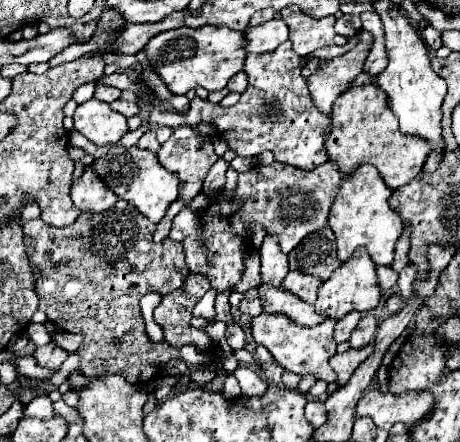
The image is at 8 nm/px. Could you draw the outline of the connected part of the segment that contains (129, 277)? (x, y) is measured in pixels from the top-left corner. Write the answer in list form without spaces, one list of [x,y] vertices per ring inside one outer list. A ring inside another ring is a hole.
[[[118,200],[114,208],[106,212],[82,212],[76,222],[64,228],[54,228],[44,224],[40,218],[30,220],[24,224],[24,244],[26,254],[32,264],[34,274],[34,290],[40,298],[40,310],[48,316],[50,322],[56,324],[58,330],[78,332],[82,334],[82,344],[78,348],[80,354],[80,372],[86,376],[100,376],[104,372],[118,373],[126,370],[126,380],[130,384],[146,386],[162,374],[162,368],[168,360],[184,360],[192,370],[196,368],[210,368],[212,371],[223,369],[221,359],[210,358],[198,352],[194,346],[174,348],[166,342],[154,344],[150,342],[144,320],[140,314],[140,298],[146,292],[166,294],[178,290],[184,284],[184,278],[190,274],[186,266],[184,248],[180,242],[166,238],[164,242],[156,244],[152,240],[156,224],[142,216],[134,204],[126,200]]]

